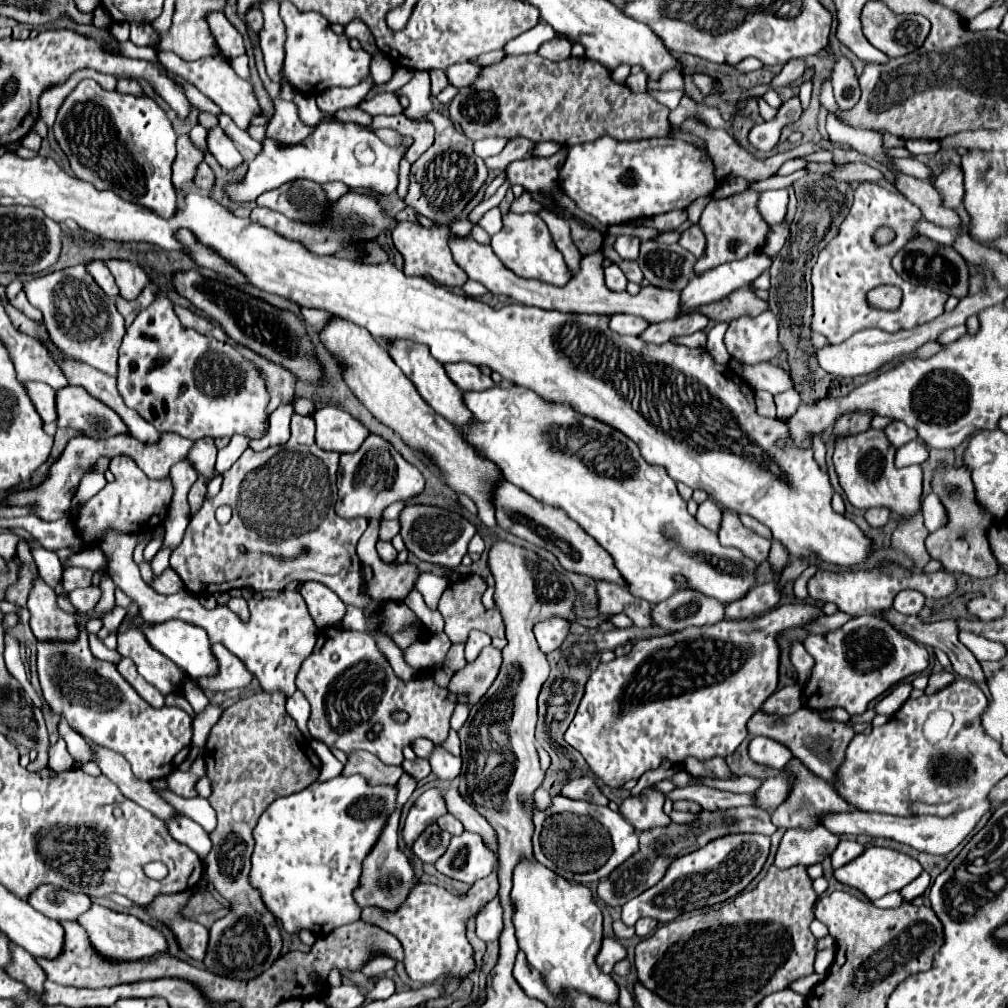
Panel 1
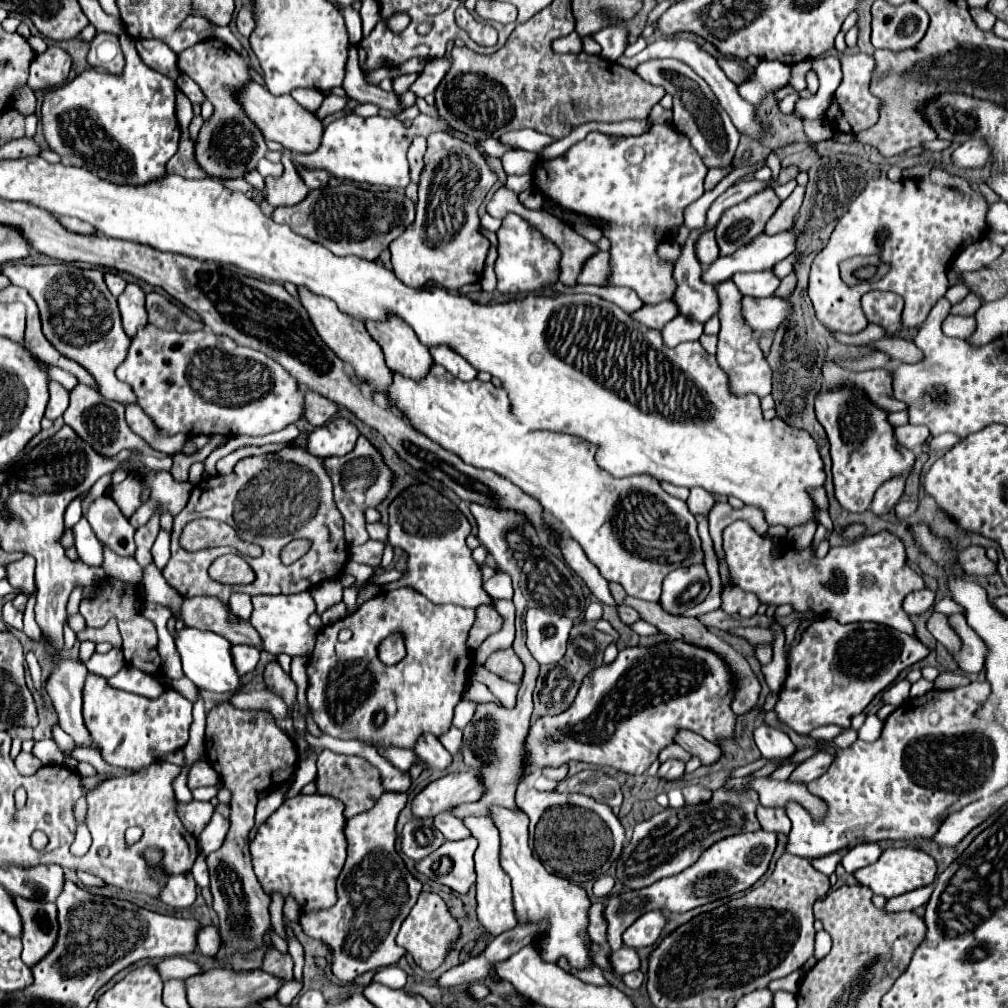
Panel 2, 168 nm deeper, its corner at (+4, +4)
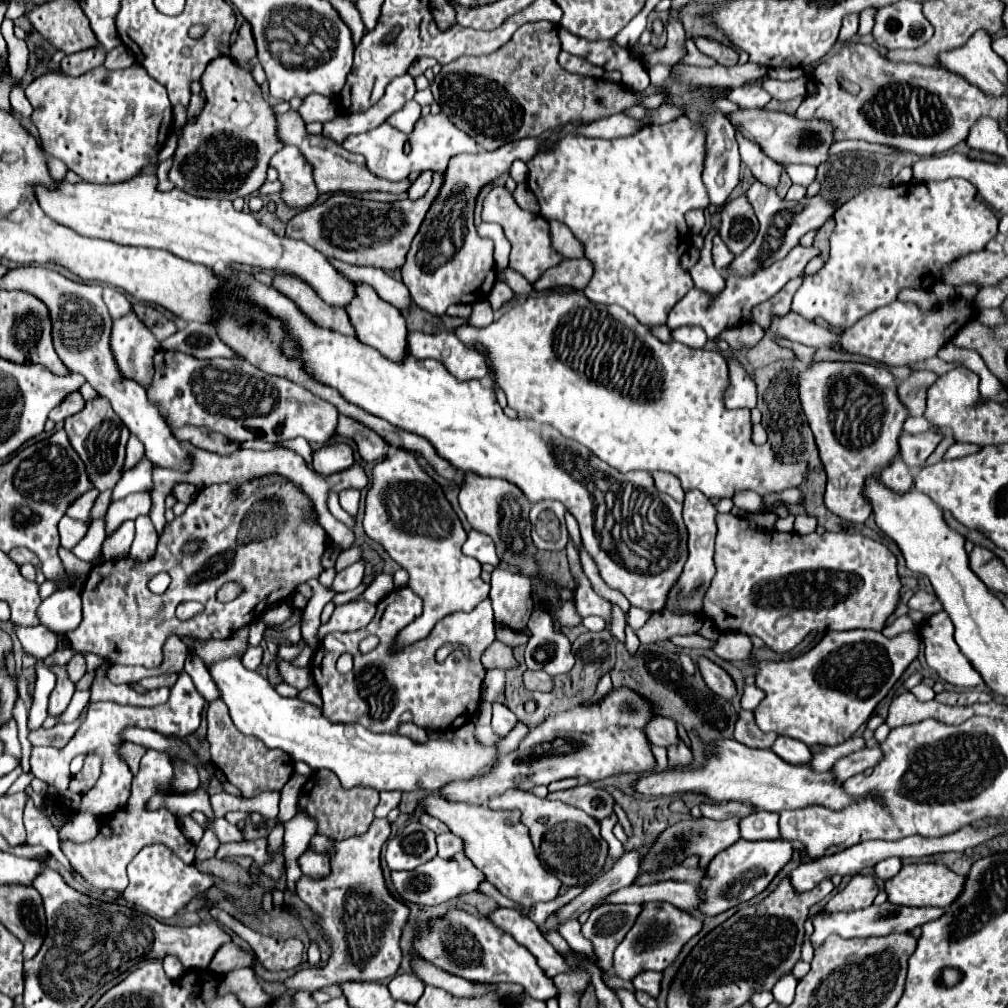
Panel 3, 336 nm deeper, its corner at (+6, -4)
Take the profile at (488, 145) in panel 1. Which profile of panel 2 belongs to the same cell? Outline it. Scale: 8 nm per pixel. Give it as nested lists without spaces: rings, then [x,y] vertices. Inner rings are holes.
[[[531,129],[505,133],[499,141],[507,143],[507,145],[513,145],[517,149],[523,149],[523,151],[533,151],[533,153],[541,153],[543,147],[555,143],[555,139],[551,139],[551,135],[541,135],[541,133],[531,131]]]

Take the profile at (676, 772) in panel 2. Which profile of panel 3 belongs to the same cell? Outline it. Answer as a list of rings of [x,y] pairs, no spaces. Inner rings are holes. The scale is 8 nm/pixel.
[[[681,741],[677,747],[669,747],[667,749],[669,753],[669,765],[671,769],[677,769],[677,767],[691,767],[693,765],[693,753],[691,749]]]

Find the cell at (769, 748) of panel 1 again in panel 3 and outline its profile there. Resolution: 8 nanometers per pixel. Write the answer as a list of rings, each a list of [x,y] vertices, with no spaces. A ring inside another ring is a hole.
[[[777,737],[775,743],[771,745],[771,751],[777,751],[777,755],[781,755],[781,759],[785,759],[787,763],[809,763],[811,761],[809,745],[797,739]]]

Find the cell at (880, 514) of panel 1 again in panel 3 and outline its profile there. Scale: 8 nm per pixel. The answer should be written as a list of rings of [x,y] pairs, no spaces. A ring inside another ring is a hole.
[[[897,457],[887,469],[881,471],[881,483],[893,493],[907,493],[911,489],[913,477],[911,471],[905,467],[905,463]]]

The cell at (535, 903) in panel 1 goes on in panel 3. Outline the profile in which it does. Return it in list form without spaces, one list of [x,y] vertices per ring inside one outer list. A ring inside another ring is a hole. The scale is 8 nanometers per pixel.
[[[441,795],[425,797],[425,811],[447,823],[447,827],[465,841],[465,853],[473,865],[483,871],[485,879],[505,897],[521,905],[523,917],[529,917],[535,903],[557,899],[561,881],[537,859],[529,831],[519,821],[519,811],[493,811],[487,805],[451,803]]]

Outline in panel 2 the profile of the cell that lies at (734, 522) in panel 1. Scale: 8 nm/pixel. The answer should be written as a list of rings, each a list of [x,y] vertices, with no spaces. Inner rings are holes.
[[[735,521],[723,531],[723,549],[733,585],[755,593],[761,605],[791,605],[795,613],[809,611],[815,617],[831,617],[839,623],[873,621],[915,635],[913,623],[901,605],[911,591],[923,589],[923,579],[907,567],[905,547],[899,537],[887,531],[831,547],[825,559],[819,559],[813,545],[797,551],[793,545],[783,543],[775,555],[771,539],[757,535],[749,523]]]

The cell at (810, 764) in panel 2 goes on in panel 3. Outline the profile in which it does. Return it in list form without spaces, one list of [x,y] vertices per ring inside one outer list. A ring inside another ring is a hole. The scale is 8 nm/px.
[[[879,747],[861,749],[861,751],[855,751],[847,757],[841,757],[839,761],[835,761],[835,765],[829,771],[833,771],[835,779],[845,781],[845,779],[849,779],[857,773],[863,773],[869,767],[875,767],[877,759],[881,759],[881,749]]]

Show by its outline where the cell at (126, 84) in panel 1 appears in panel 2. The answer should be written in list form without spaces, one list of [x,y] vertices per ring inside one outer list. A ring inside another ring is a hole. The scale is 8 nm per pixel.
[[[97,33],[95,39],[91,41],[87,61],[91,67],[103,67],[105,71],[119,75],[123,71],[125,59],[123,59],[123,51],[119,47],[117,35]]]

